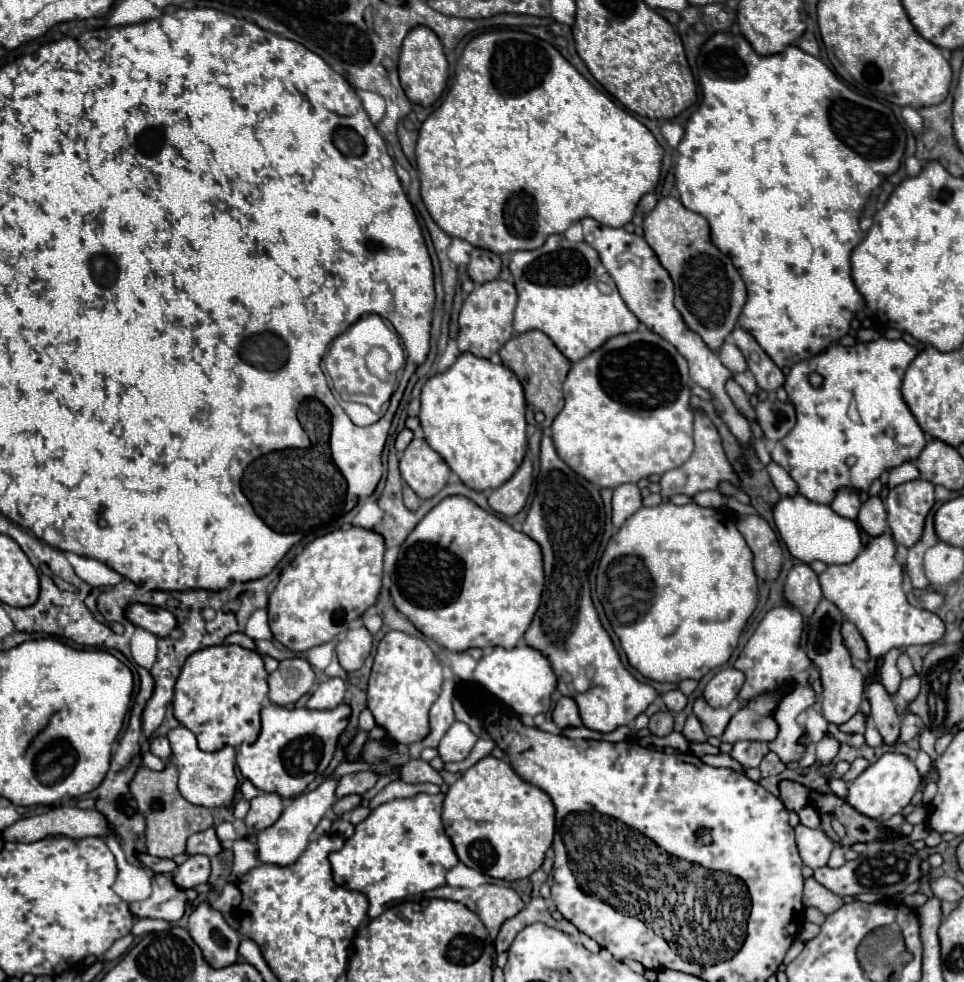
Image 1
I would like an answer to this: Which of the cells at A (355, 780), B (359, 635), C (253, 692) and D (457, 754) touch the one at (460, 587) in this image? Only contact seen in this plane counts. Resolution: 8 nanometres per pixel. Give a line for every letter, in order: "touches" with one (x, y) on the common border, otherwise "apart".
A: apart
B: apart
C: apart
D: apart

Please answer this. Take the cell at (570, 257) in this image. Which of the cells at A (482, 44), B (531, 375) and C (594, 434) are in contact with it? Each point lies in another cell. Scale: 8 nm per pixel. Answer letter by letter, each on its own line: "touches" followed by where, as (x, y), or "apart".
A: touches (537, 247)
B: touches (550, 339)
C: touches (606, 341)

